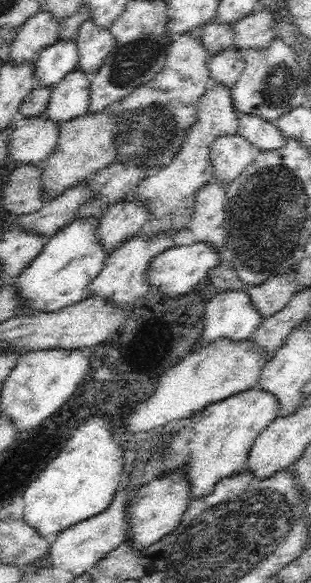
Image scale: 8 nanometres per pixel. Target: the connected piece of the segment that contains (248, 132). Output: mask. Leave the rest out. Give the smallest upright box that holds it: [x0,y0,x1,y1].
[237,112,288,151]

